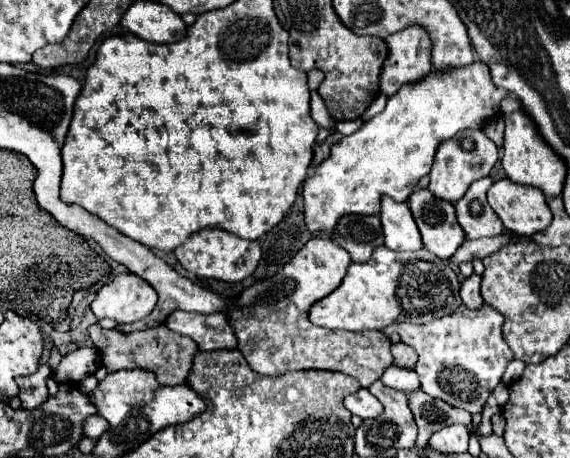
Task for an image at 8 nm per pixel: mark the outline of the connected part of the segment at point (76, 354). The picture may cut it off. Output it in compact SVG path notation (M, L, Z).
M76 349L72 353L66 353L62 363L56 369L54 379L58 383L78 383L80 379L92 375L96 371L96 353L92 349Z

